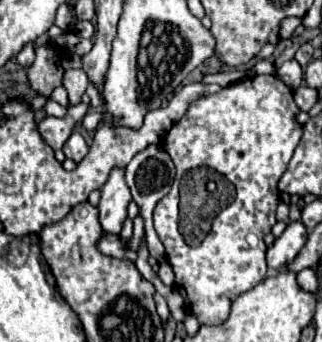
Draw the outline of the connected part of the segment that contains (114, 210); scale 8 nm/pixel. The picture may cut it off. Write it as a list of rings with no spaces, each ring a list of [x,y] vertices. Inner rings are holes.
[[[113,168],[107,182],[101,188],[101,202],[99,202],[99,222],[105,234],[119,236],[123,220],[127,218],[129,200],[131,192],[125,182],[125,170]]]

